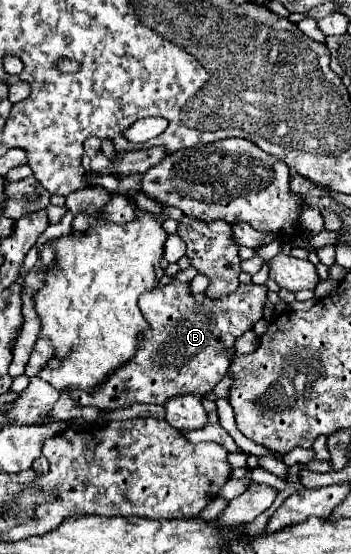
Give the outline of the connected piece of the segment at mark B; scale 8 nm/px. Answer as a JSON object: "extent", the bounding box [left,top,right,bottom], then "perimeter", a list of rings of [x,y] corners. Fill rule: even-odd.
{"extent":[68,280,266,410],"perimeter":[[[172,280],[170,284],[158,284],[154,290],[144,292],[138,298],[142,316],[148,322],[148,330],[140,334],[136,354],[108,374],[96,390],[84,392],[70,388],[68,396],[82,406],[98,406],[106,410],[126,408],[134,402],[166,404],[174,396],[210,392],[228,372],[230,358],[234,354],[234,340],[264,316],[266,286],[240,284],[232,294],[224,298],[208,298],[204,293],[192,294],[190,284]]]}

